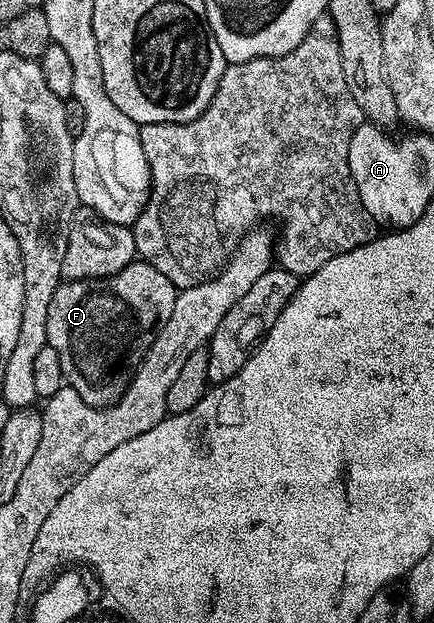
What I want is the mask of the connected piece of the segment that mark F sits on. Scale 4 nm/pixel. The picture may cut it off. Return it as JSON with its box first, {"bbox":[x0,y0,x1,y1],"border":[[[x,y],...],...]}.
{"bbox":[47,260,177,406],"border":[[[144,260],[130,262],[109,279],[72,278],[59,283],[49,303],[47,344],[57,348],[66,385],[72,386],[90,406],[112,406],[131,383],[132,363],[111,358],[146,358],[155,332],[173,313],[177,288]]]}

